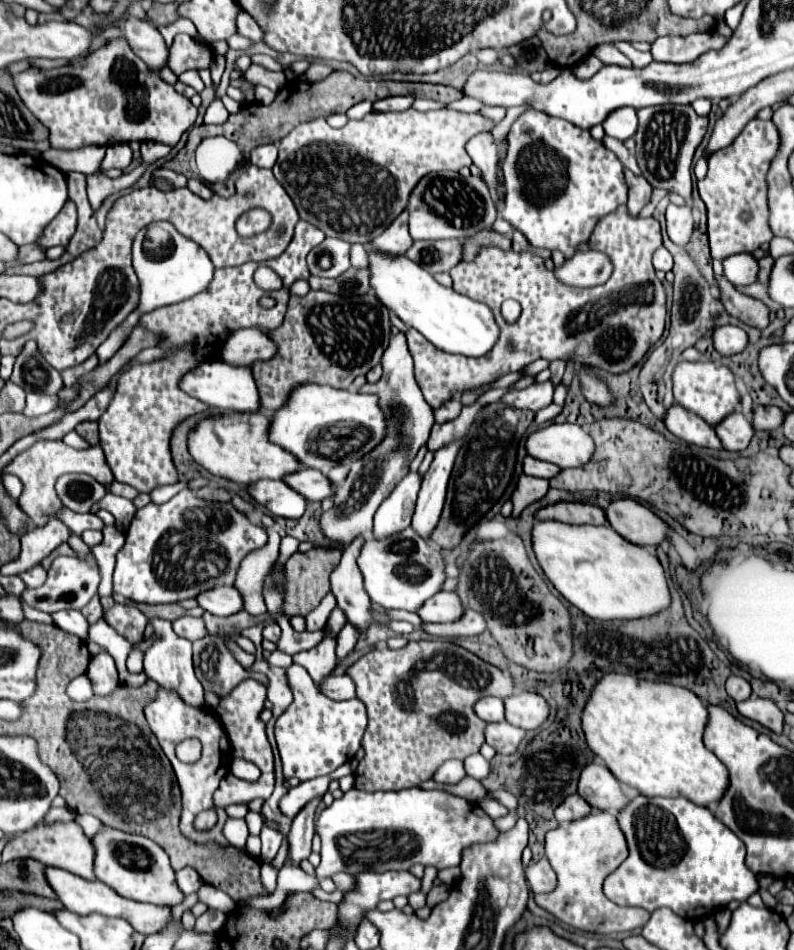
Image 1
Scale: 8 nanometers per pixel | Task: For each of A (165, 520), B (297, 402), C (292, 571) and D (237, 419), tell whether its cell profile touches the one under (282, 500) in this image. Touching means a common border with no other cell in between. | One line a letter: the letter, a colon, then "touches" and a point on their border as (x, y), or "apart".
A: apart
B: apart
C: apart
D: touches (264, 478)

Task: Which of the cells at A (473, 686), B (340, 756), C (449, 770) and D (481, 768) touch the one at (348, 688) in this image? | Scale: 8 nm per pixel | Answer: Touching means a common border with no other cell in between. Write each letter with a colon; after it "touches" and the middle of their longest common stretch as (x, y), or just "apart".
A: touches (353, 682)
B: touches (333, 699)
C: apart
D: apart

